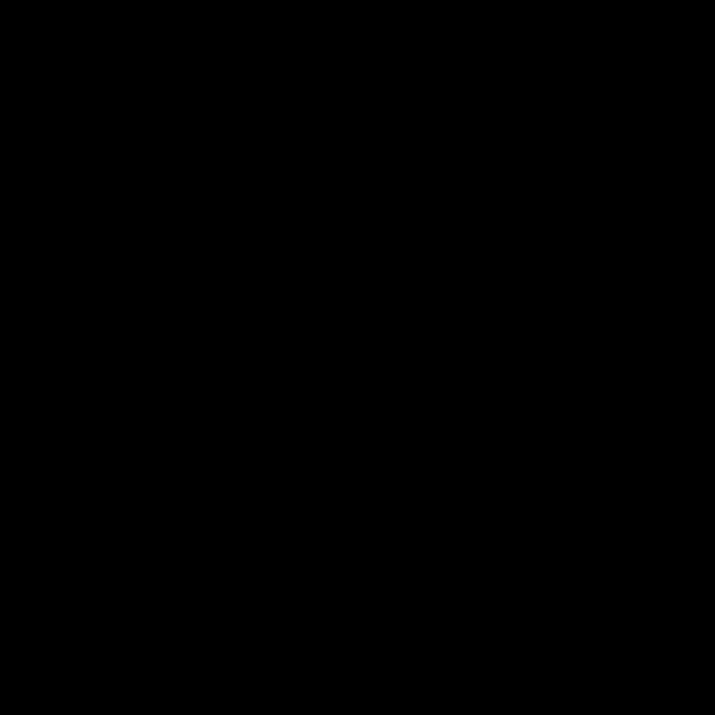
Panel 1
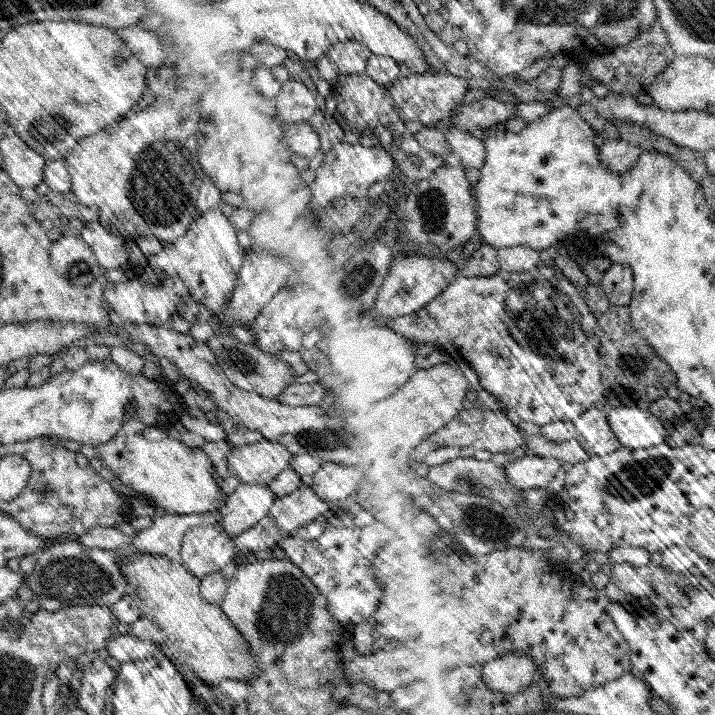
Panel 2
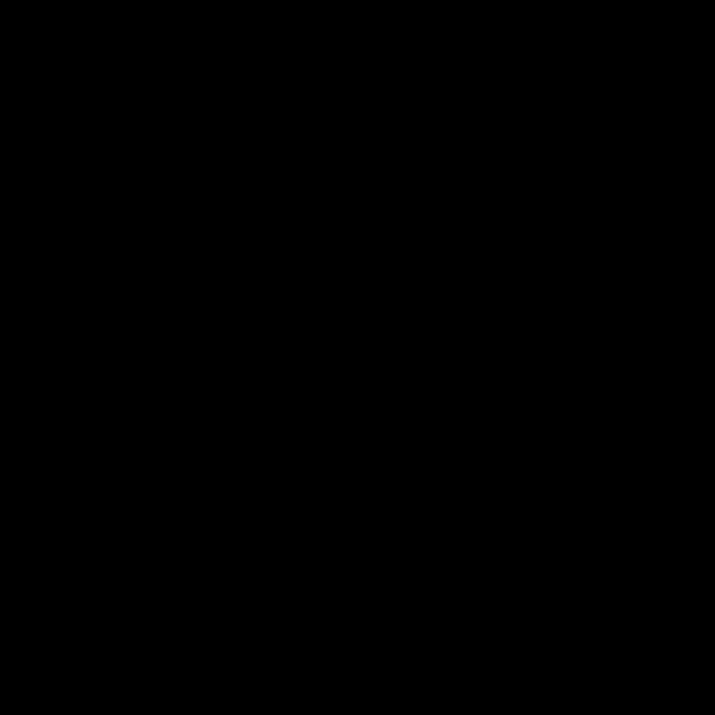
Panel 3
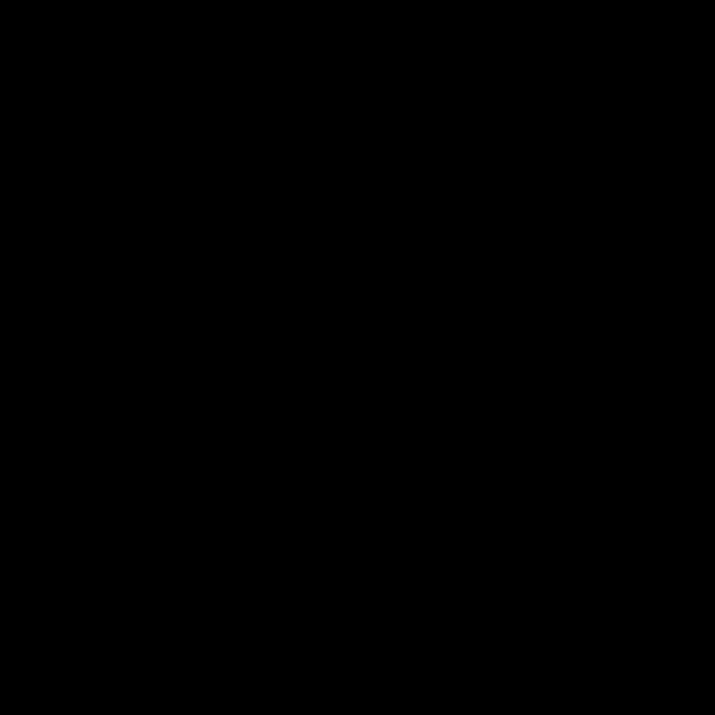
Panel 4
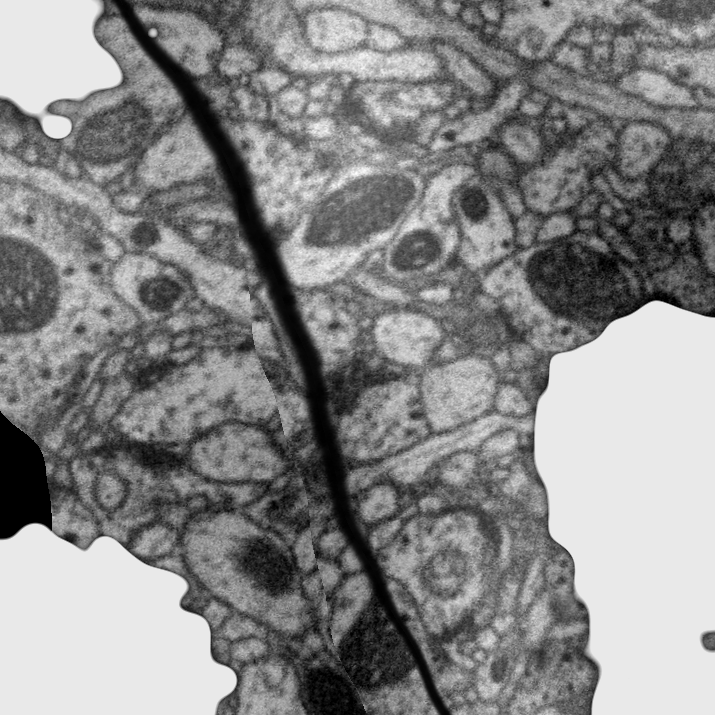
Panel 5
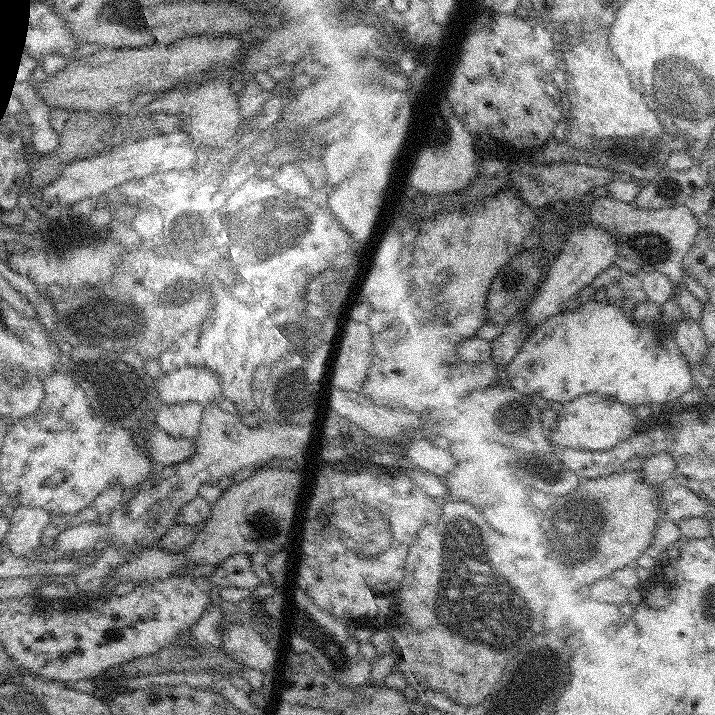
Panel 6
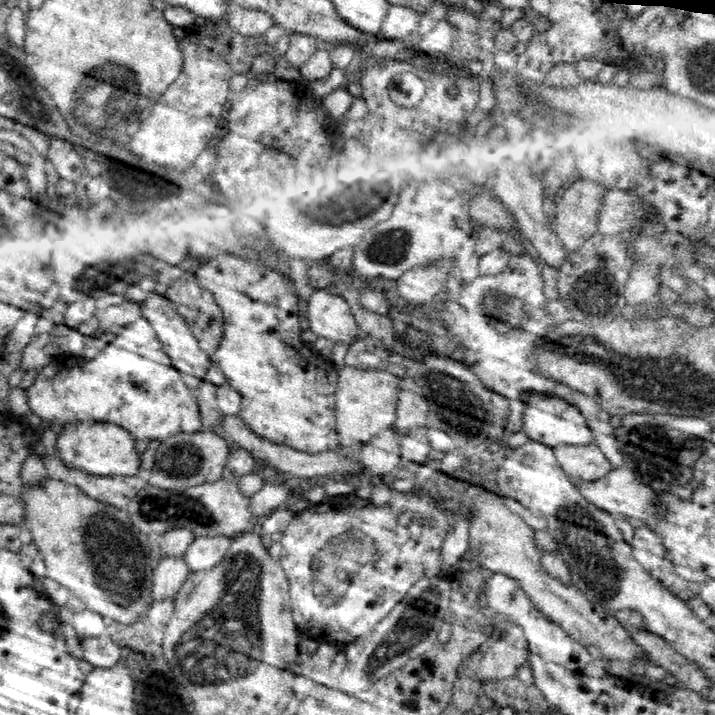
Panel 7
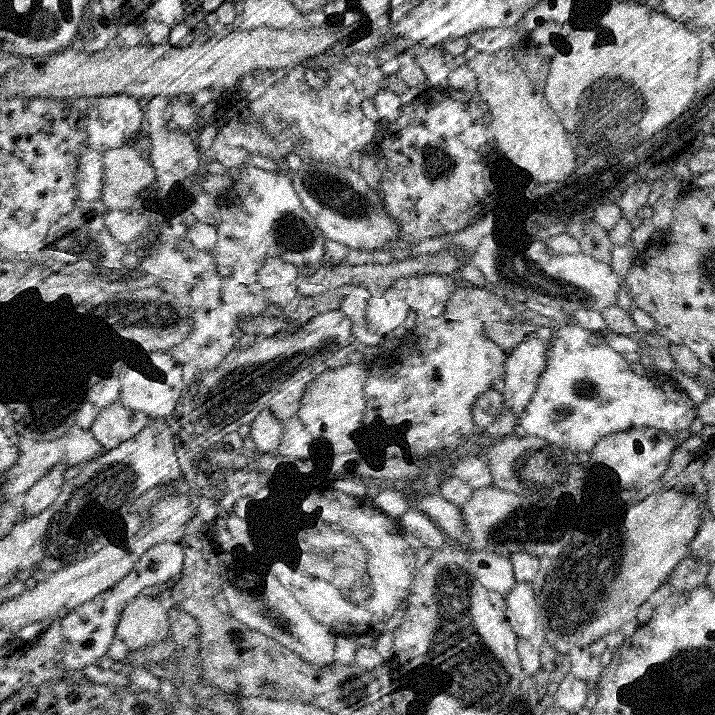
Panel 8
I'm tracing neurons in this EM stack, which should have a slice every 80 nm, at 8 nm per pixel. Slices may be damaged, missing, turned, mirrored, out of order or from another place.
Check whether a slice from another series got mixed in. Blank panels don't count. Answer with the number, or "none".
none

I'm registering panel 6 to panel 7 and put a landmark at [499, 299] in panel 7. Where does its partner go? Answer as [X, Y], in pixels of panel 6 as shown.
[274, 217]

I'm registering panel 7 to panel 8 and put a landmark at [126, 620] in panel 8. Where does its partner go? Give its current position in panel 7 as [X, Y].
[528, 651]

